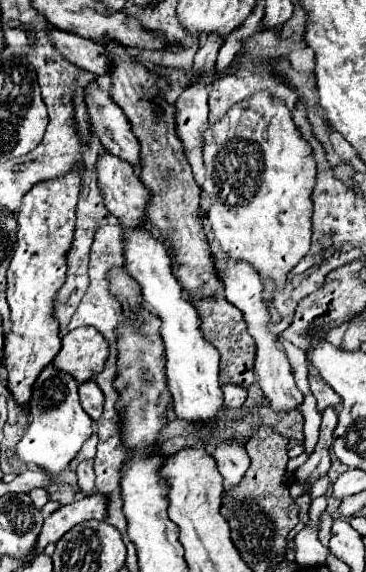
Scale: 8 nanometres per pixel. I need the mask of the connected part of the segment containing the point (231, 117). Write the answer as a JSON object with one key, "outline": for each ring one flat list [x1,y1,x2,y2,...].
{"outline":[[261,92,233,106,217,124,205,130,203,160,207,176,201,188,211,198,207,220,213,228,213,236,229,254,229,258,245,260,259,272,265,288,263,300,271,302,273,294,285,288,287,274,299,264,301,258,307,256,311,248,311,196,317,182,311,146,301,138,287,106,281,100]]}

